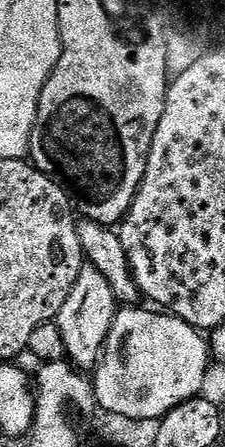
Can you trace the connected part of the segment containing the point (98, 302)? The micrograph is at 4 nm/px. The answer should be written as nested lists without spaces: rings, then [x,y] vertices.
[[[84,265],[76,277],[76,285],[72,285],[72,293],[68,293],[68,301],[64,301],[56,320],[60,337],[64,337],[66,359],[79,371],[90,373],[97,368],[102,351],[106,348],[106,338],[112,329],[114,315],[119,310],[120,304],[112,293],[112,285],[108,285],[108,280],[102,276],[100,269]]]

